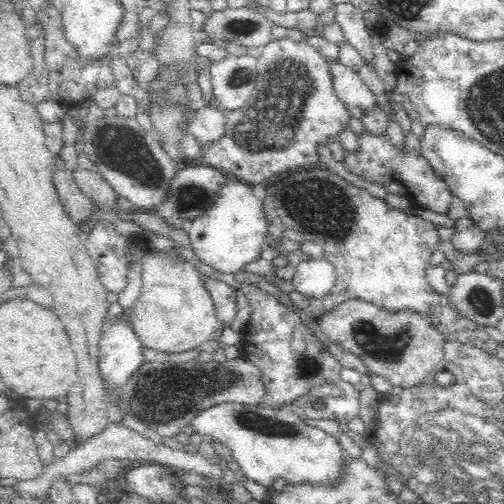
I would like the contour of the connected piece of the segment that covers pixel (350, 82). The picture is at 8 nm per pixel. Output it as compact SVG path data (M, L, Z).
M329 60L332 64L332 79L337 98L350 108L358 108L361 112L372 112L378 108L378 101L372 91L362 80L338 60Z

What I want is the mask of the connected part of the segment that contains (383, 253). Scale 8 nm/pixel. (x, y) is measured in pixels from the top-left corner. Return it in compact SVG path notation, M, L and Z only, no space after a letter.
M328 169L290 173L284 180L272 183L265 189L267 195L263 199L263 212L268 222L267 244L279 246L282 234L286 230L294 230L302 236L302 240L314 241L321 246L323 258L334 267L336 284L332 290L322 300L313 302L310 307L302 308L308 318L318 322L343 302L364 300L390 314L411 312L420 315L442 335L444 342L456 341L468 347L478 348L490 356L496 354L498 343L491 339L485 330L480 330L460 317L452 309L452 305L448 305L448 299L444 294L434 291L426 281L426 269L431 266L429 259L439 240L439 234L430 222L392 207L384 199L372 196L368 191L359 189Z

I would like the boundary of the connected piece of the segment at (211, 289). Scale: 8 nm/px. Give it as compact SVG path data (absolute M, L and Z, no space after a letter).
M198 271L198 277L206 289L206 293L210 295L212 303L218 317L218 320L222 325L228 325L232 323L236 318L236 288L230 287L222 280L217 280L212 276L205 276Z

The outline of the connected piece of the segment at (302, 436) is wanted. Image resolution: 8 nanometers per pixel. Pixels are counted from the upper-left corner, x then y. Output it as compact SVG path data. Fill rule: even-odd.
M236 403L211 406L191 420L188 431L200 434L206 439L215 439L222 442L232 452L232 459L245 474L245 478L270 489L272 489L274 480L278 480L278 478L290 485L334 488L345 477L347 466L351 460L340 445L338 437L334 437L308 423L306 419L296 414L290 405L283 406L281 409L262 407L258 404L248 406Z

